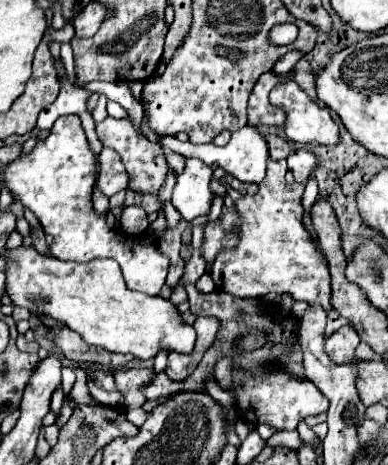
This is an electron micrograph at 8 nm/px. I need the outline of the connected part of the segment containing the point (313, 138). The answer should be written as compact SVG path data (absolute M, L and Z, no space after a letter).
M296 82L276 86L270 92L270 102L286 110L284 132L290 140L322 146L338 144L338 124L332 120L330 112L310 100Z

